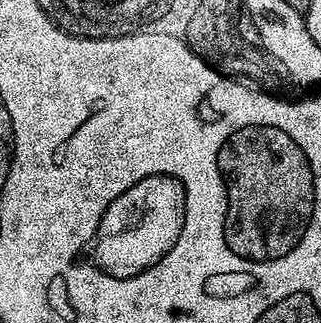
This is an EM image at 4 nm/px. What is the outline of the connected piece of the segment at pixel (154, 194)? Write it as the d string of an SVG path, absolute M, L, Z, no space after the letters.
M157 172L147 173L134 180L132 187L125 190L109 203L93 236L94 266L107 276L117 280L130 279L160 263L168 253L185 220L185 190L173 175Z

